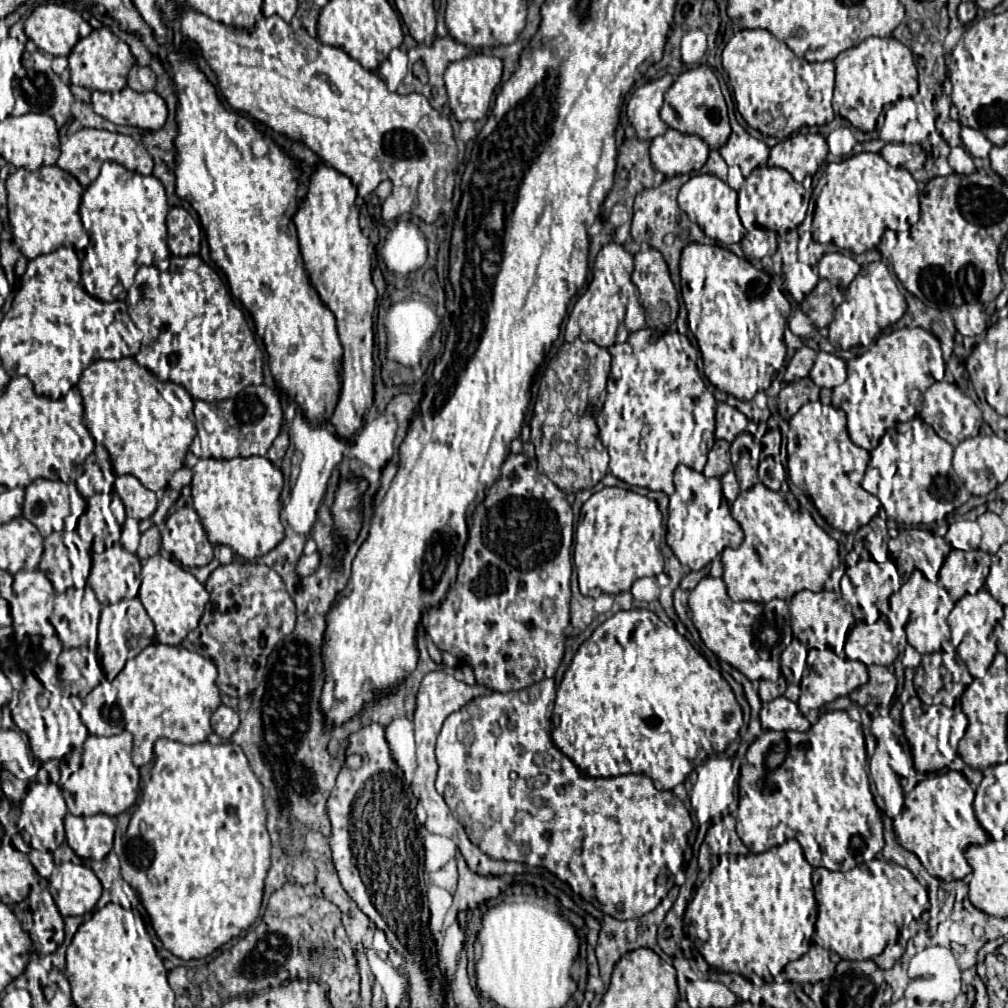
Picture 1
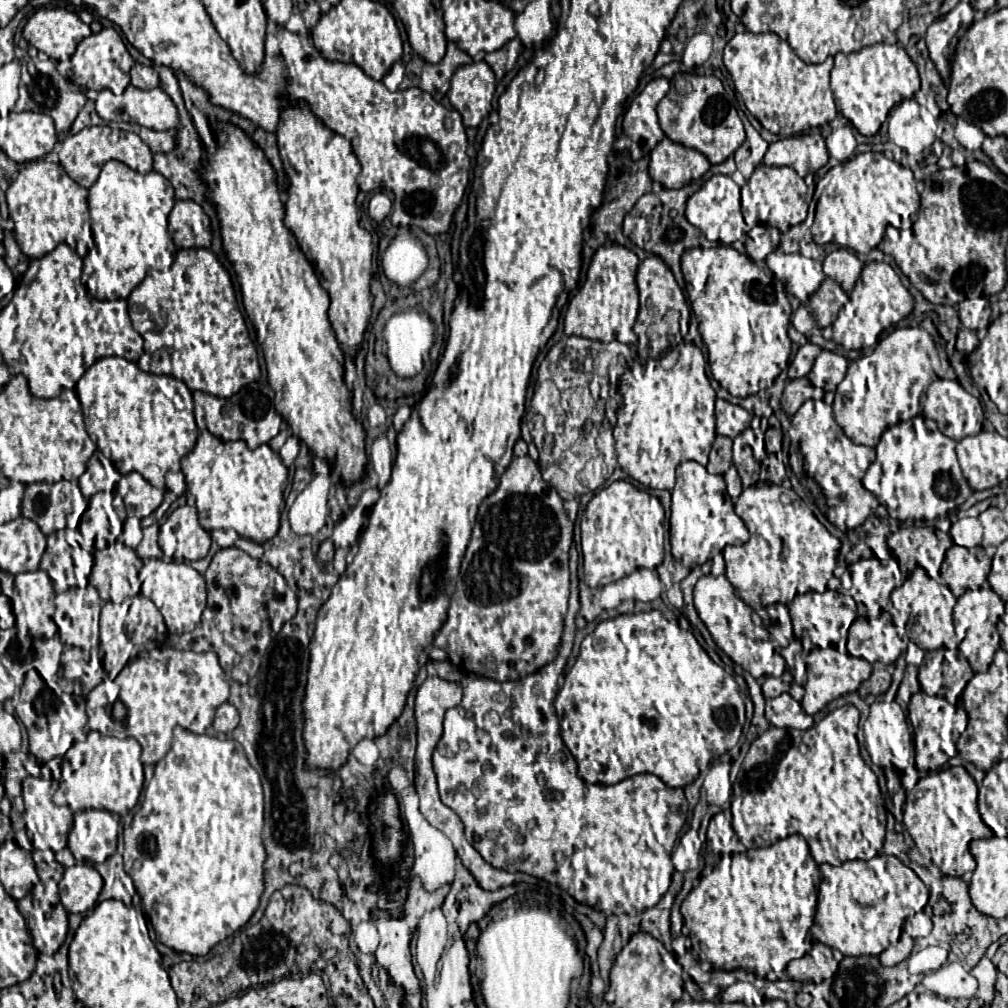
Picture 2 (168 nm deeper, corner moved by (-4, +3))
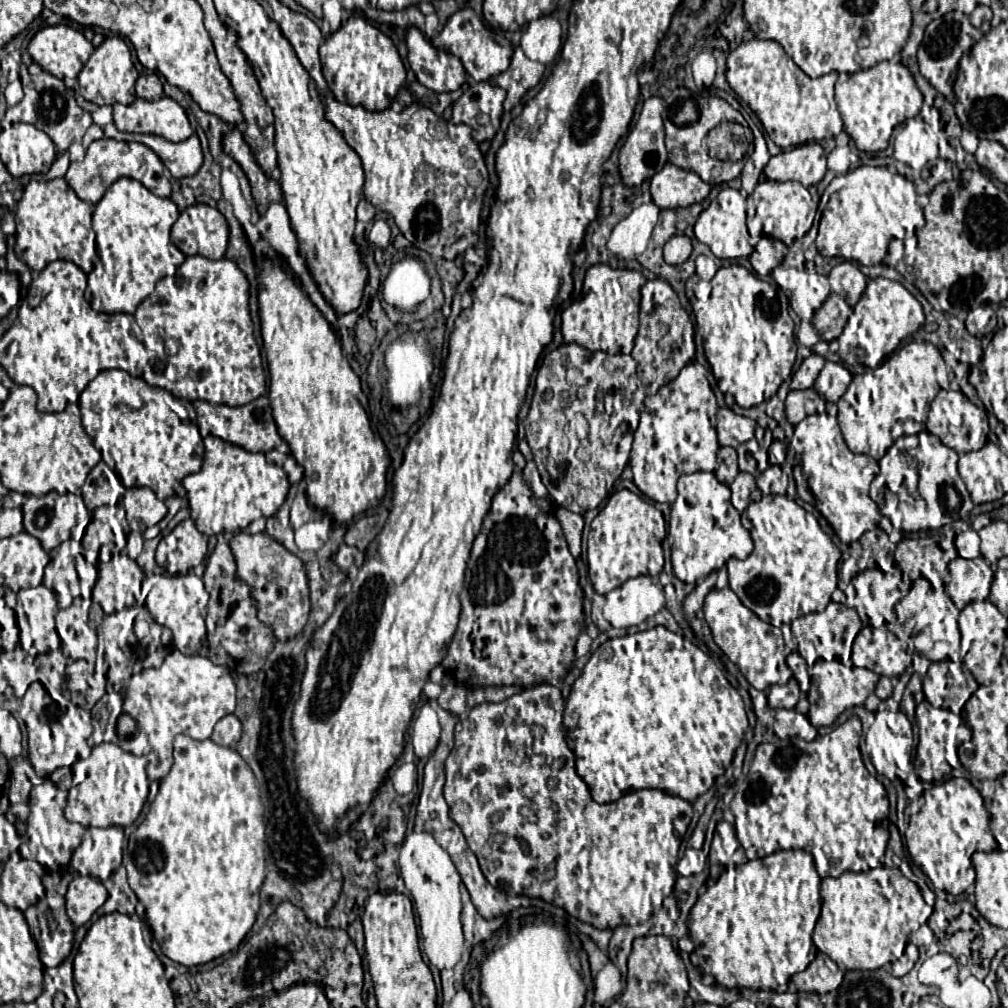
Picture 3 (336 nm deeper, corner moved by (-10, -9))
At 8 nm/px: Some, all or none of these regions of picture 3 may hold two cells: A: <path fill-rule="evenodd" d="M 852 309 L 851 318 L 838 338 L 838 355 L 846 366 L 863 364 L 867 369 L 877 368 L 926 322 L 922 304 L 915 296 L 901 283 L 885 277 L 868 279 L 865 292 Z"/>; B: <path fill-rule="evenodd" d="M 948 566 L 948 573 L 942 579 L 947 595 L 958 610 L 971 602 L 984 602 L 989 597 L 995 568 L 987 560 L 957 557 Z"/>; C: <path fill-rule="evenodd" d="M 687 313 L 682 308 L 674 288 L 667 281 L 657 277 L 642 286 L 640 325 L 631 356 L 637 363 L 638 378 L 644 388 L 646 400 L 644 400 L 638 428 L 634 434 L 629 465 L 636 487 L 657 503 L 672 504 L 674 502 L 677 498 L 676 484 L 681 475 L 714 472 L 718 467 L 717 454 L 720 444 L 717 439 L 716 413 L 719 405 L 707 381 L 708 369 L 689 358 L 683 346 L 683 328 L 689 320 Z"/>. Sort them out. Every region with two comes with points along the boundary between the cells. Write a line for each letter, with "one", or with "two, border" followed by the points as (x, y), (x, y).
A: one
B: one
C: two, border (692, 360), (670, 382), (665, 383), (654, 394), (646, 397)

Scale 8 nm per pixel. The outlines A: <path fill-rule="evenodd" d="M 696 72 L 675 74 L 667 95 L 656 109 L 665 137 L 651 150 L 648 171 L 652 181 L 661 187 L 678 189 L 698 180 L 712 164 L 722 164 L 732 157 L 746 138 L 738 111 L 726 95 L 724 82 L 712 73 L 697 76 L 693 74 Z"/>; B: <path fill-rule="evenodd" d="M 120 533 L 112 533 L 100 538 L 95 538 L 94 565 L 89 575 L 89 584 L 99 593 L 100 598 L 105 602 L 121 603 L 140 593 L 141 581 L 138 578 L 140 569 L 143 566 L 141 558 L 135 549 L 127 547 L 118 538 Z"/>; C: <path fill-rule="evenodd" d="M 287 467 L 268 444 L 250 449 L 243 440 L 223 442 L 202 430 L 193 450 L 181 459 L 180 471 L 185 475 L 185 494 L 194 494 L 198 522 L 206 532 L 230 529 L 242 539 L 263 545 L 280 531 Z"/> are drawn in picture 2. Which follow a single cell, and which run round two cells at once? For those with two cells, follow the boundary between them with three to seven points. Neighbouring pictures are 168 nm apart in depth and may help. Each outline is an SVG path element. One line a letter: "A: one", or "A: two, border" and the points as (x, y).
A: two, border (665, 137), (700, 151), (711, 164)
B: one
C: one

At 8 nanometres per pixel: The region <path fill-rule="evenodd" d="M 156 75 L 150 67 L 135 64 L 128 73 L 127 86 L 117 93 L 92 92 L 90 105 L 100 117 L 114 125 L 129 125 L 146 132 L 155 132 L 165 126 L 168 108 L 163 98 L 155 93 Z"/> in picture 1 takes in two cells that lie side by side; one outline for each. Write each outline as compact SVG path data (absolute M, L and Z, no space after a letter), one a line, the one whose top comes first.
M135 64L128 73L129 86L133 91L149 92L153 91L156 85L156 75L150 67L140 67Z
M126 86L117 93L95 91L90 105L97 115L114 125L129 125L146 132L159 131L168 119L167 104L155 90L138 92Z

